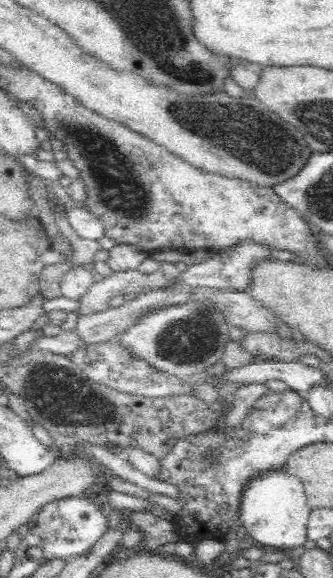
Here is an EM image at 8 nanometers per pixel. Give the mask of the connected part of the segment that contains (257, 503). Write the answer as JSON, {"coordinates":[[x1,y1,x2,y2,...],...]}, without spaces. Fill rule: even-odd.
{"coordinates":[[284,470,269,471,269,473,263,473,261,477,257,477,255,481,251,481,249,487,243,493,240,510,241,522,243,522,246,530,249,531,249,537,255,543,262,545,263,548,268,548,271,551,277,549,302,551,305,546,308,546,307,525,310,517,310,509,306,502,304,486,299,478,287,475]]}

